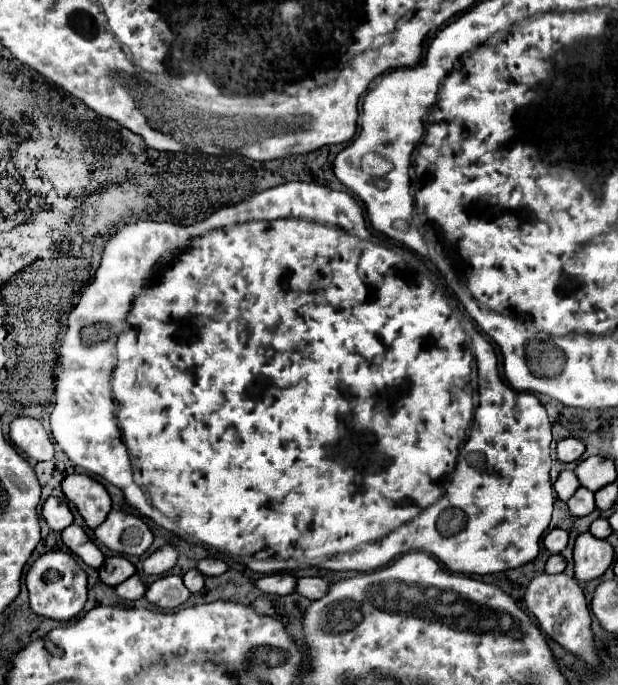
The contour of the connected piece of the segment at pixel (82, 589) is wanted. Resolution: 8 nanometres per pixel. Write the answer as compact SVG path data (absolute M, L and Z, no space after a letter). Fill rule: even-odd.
M52 550L36 558L36 562L26 572L26 588L30 594L30 608L38 616L54 620L70 620L80 614L86 602L86 572L80 564L66 552Z

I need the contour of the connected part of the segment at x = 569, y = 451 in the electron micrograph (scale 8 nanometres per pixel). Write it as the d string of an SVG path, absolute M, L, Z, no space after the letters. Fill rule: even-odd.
M564 438L556 446L556 456L560 462L574 462L584 454L584 444L576 438Z

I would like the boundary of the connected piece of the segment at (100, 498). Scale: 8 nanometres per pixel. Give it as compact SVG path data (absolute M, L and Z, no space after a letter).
M70 474L62 482L66 498L76 506L88 528L100 526L110 512L110 494L106 488L86 474Z

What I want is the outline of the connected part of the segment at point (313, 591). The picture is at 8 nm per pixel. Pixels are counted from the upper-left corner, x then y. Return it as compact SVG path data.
M298 578L298 588L296 590L298 590L298 594L302 594L310 600L318 600L330 590L330 584L322 578Z

